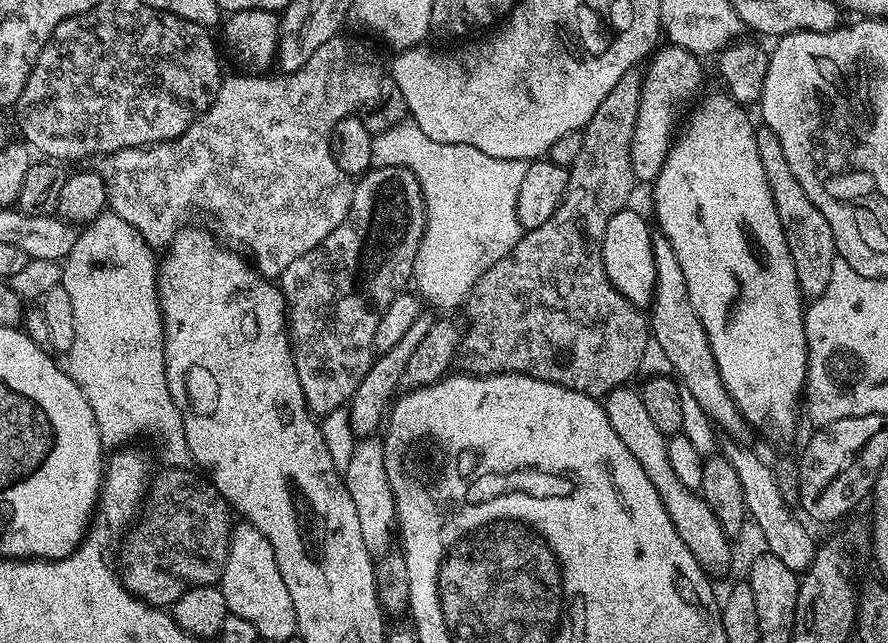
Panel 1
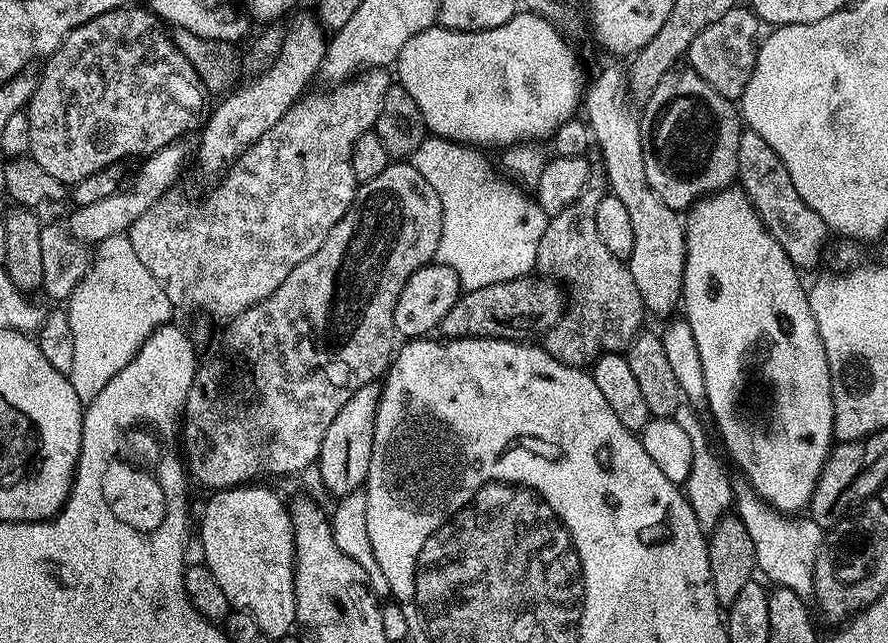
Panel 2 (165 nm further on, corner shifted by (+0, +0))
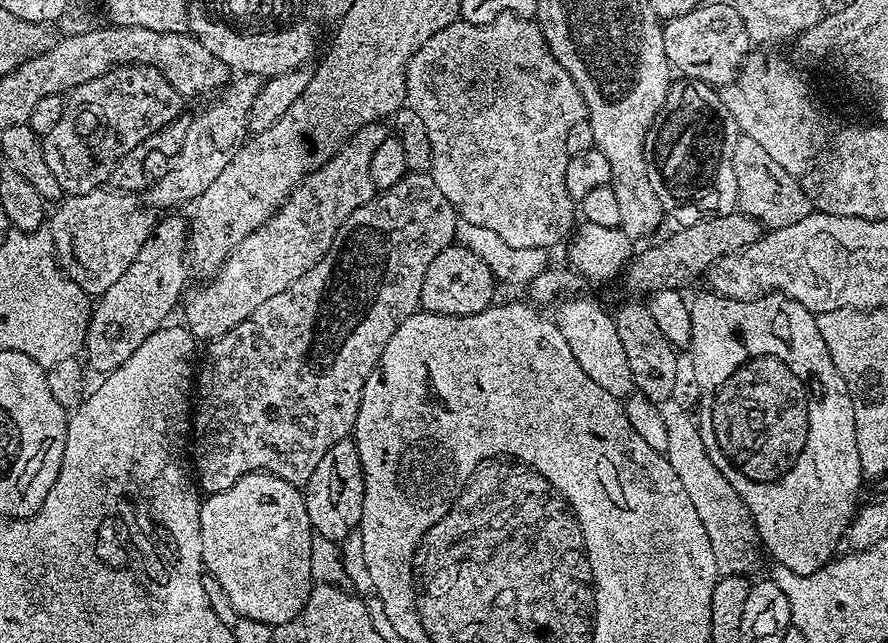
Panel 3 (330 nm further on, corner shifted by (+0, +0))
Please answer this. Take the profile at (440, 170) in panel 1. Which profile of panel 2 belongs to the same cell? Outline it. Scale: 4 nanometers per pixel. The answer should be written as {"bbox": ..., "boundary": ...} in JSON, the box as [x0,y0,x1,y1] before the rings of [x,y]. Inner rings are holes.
{"bbox":[410,135,550,292],"boundary":[[[429,135],[425,140],[421,142],[418,146],[418,150],[414,150],[410,157],[410,162],[413,166],[418,170],[418,174],[422,174],[422,178],[426,178],[426,182],[430,182],[430,186],[434,186],[434,190],[438,193],[438,202],[442,202],[442,238],[438,238],[438,250],[436,251],[436,260],[439,263],[445,264],[446,266],[450,266],[450,270],[454,270],[454,274],[458,274],[458,278],[460,279],[460,286],[464,292],[469,292],[470,290],[478,290],[482,286],[494,286],[494,282],[506,282],[507,280],[513,280],[514,278],[518,278],[519,276],[526,276],[529,275],[536,268],[536,255],[538,254],[538,242],[542,242],[542,234],[546,230],[546,226],[548,225],[550,217],[545,214],[541,208],[536,205],[535,199],[528,197],[528,200],[524,193],[519,192],[522,191],[511,179],[503,178],[504,180],[499,180],[498,177],[492,173],[492,168],[490,165],[487,164],[486,161],[483,160],[482,157],[479,156],[479,151],[473,150],[471,147],[463,146],[461,144],[455,143],[451,140],[443,140],[440,136]]]}

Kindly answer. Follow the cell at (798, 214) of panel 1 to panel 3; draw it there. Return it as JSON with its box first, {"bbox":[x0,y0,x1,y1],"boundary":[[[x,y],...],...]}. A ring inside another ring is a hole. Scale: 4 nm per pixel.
{"bbox":[734,135,814,229],"boundary":[[[741,135],[734,146],[734,178],[738,182],[739,211],[752,216],[765,229],[785,228],[802,218],[806,218],[814,211],[812,201],[804,192],[804,187],[796,177],[786,174],[766,149],[754,138]]]}

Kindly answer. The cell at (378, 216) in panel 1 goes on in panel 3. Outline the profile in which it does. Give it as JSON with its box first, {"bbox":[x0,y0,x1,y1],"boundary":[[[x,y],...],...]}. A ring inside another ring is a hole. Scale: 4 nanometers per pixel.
{"bbox":[190,172,458,494],"boundary":[[[409,172],[397,184],[373,195],[370,202],[354,210],[354,214],[350,214],[350,218],[346,218],[346,222],[336,232],[328,253],[310,270],[306,270],[306,274],[302,274],[298,282],[282,290],[282,294],[274,294],[274,298],[258,306],[258,310],[254,310],[250,318],[238,322],[238,326],[211,341],[207,345],[208,353],[205,356],[203,353],[202,363],[194,380],[194,407],[190,412],[190,464],[194,469],[194,480],[199,491],[211,494],[230,490],[236,480],[248,476],[251,472],[266,472],[269,476],[282,478],[288,484],[307,485],[310,474],[314,474],[314,466],[322,462],[322,454],[326,454],[326,450],[330,450],[334,442],[349,439],[353,435],[362,402],[362,390],[382,358],[386,342],[390,342],[394,330],[398,330],[402,321],[420,308],[420,291],[422,278],[426,278],[426,269],[430,267],[430,262],[434,262],[434,258],[438,258],[438,254],[442,254],[442,250],[453,247],[457,236],[458,213],[446,198],[446,194],[438,190],[432,175],[427,172]]]}

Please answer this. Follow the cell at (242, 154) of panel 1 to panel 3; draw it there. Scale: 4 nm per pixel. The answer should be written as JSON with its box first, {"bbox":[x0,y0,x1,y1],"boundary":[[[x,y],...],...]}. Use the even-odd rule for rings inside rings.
{"bbox":[183,122,390,342],"boundary":[[[373,122],[357,128],[340,146],[339,152],[322,167],[311,172],[276,209],[263,228],[251,232],[225,260],[224,265],[211,277],[205,288],[187,293],[183,301],[184,320],[189,332],[200,342],[211,342],[226,334],[238,322],[250,318],[258,306],[270,302],[274,294],[282,294],[306,270],[310,270],[328,251],[336,232],[374,195],[370,178],[370,158],[374,150],[390,135],[383,123]]]}

